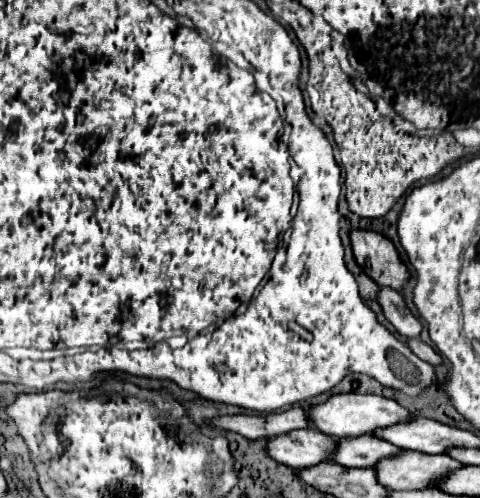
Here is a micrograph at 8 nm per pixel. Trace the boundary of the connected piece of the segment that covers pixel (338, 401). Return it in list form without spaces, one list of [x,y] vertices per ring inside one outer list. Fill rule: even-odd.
[[[338,394],[332,396],[328,402],[314,406],[310,412],[312,412],[312,420],[316,420],[316,428],[336,438],[358,438],[362,434],[372,436],[378,428],[388,428],[412,420],[412,414],[396,400],[374,394]]]

